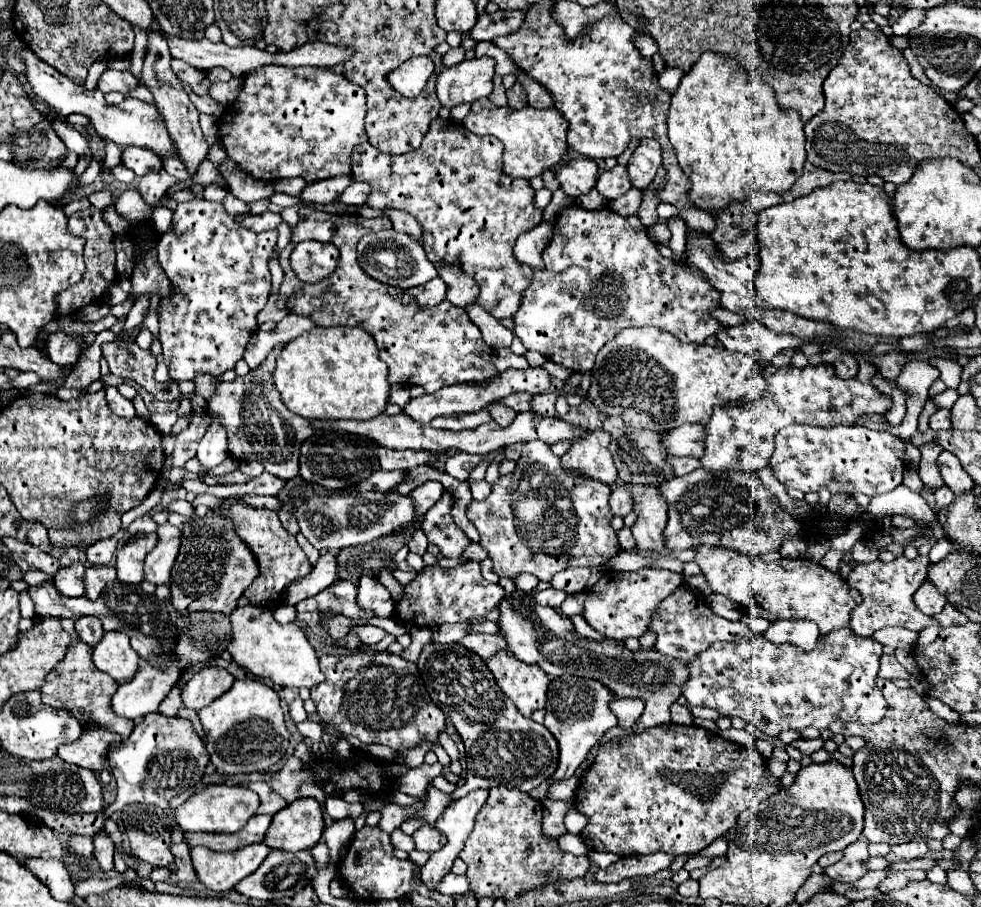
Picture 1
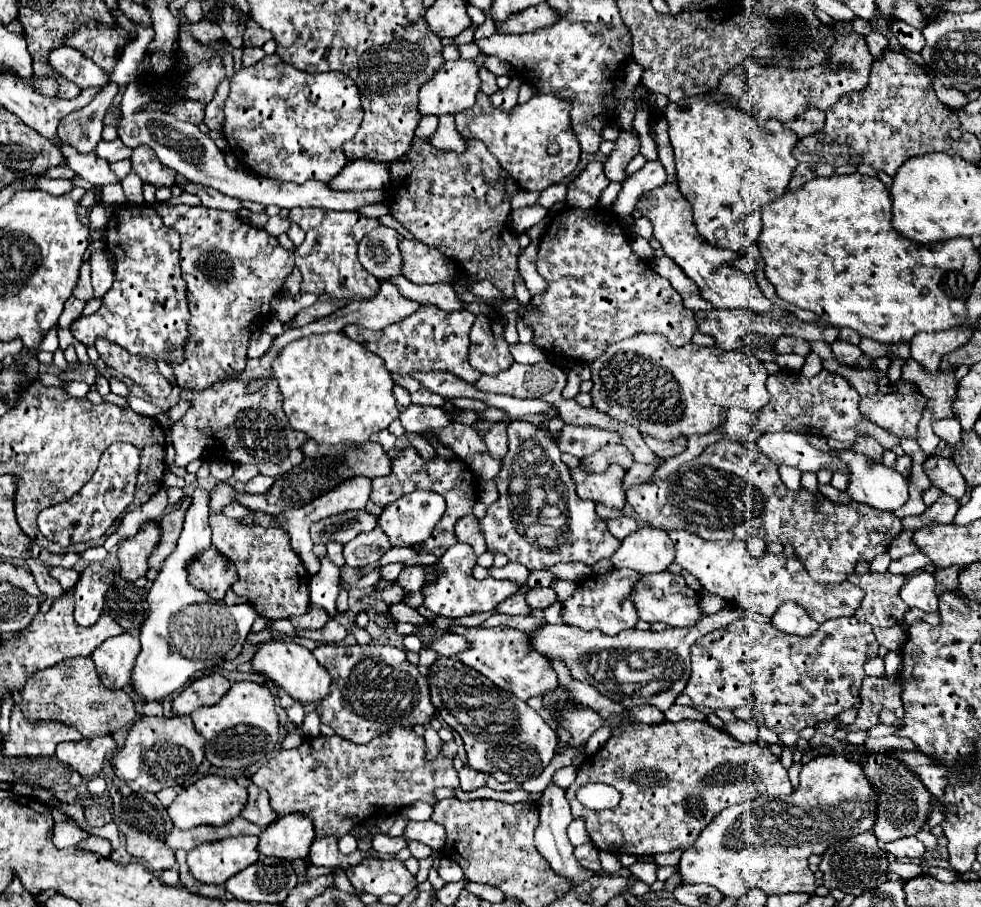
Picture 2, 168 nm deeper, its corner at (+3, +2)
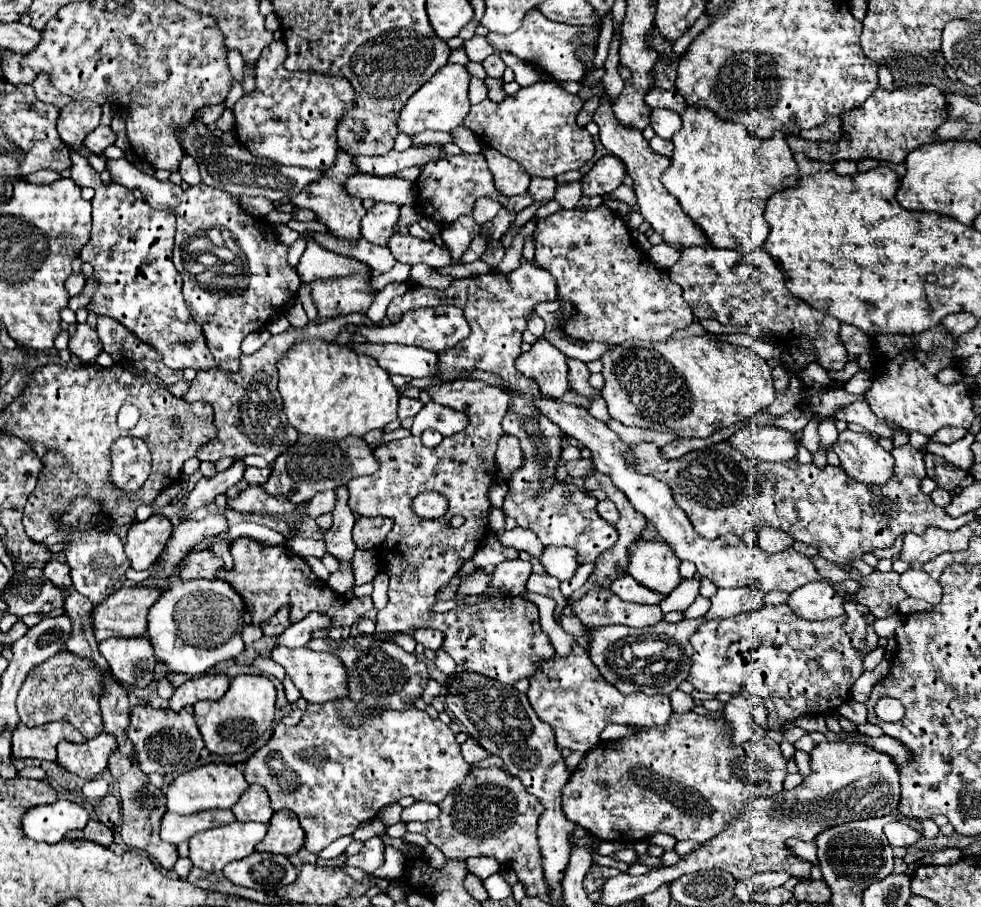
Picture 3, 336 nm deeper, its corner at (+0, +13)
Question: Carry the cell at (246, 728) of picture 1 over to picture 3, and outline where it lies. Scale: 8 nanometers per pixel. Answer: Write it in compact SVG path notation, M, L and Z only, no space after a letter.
M237 676L231 680L229 690L217 702L203 700L195 704L195 722L205 740L205 746L213 754L235 754L253 742L271 726L275 714L275 686L265 676Z

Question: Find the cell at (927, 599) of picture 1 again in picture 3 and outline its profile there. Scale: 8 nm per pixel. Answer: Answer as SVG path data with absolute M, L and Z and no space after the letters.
M909 568L901 574L899 586L907 592L911 598L923 598L929 604L939 604L941 600L941 586L937 580L933 580L925 570L921 568Z

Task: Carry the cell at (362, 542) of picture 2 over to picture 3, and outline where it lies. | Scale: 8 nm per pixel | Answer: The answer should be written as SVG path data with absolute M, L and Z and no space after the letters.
M359 518L355 522L355 528L353 528L353 540L357 544L357 548L361 550L375 550L379 548L377 542L383 542L391 528L393 528L393 520L391 518Z

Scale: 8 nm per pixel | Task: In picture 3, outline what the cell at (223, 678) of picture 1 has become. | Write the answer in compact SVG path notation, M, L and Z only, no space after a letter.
M205 674L205 676L197 676L187 680L185 684L181 684L173 698L169 700L169 708L179 712L185 706L193 706L199 700L219 700L223 698L223 694L229 688L229 678L223 674Z

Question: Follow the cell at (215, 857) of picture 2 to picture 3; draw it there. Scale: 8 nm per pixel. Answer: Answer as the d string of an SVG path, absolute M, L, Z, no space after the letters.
M231 822L225 826L199 832L189 840L189 858L201 870L223 870L229 862L235 862L253 854L255 846L265 838L265 832L267 832L267 826L259 822Z

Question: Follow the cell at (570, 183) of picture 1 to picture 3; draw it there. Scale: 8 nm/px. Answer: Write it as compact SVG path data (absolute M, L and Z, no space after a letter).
M603 156L599 158L593 168L587 172L583 184L583 194L585 196L603 196L611 194L617 186L623 184L625 180L625 164L617 156Z

